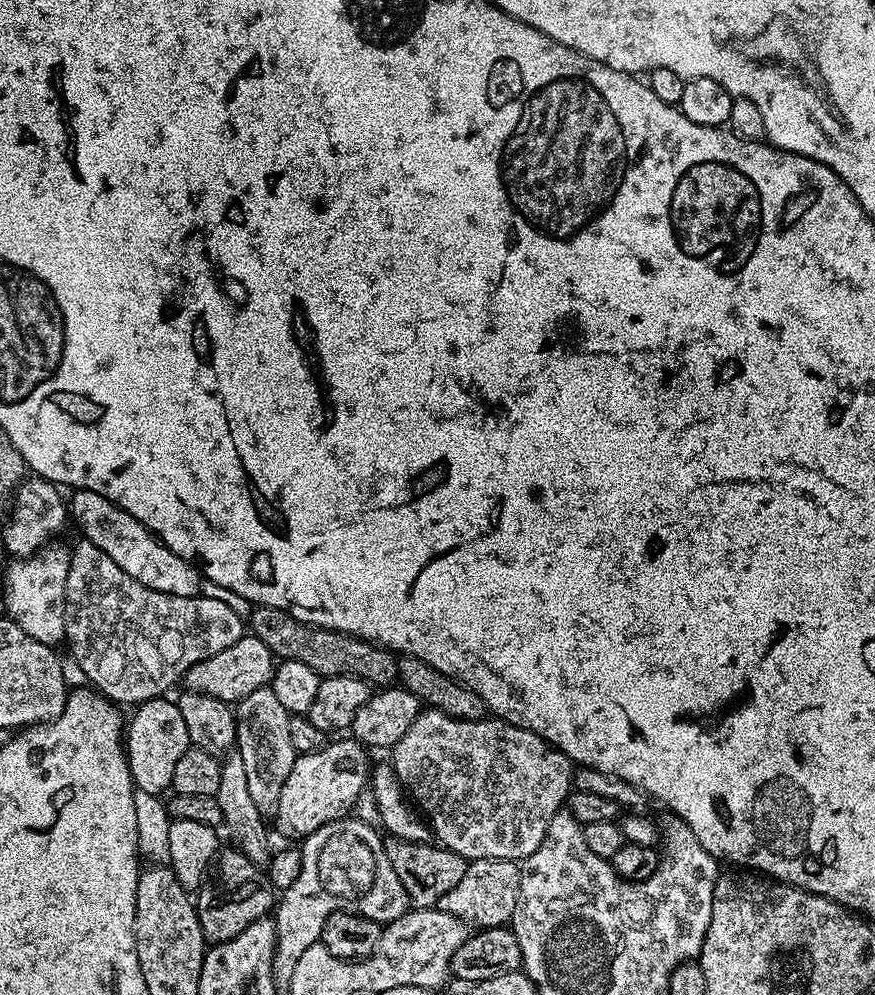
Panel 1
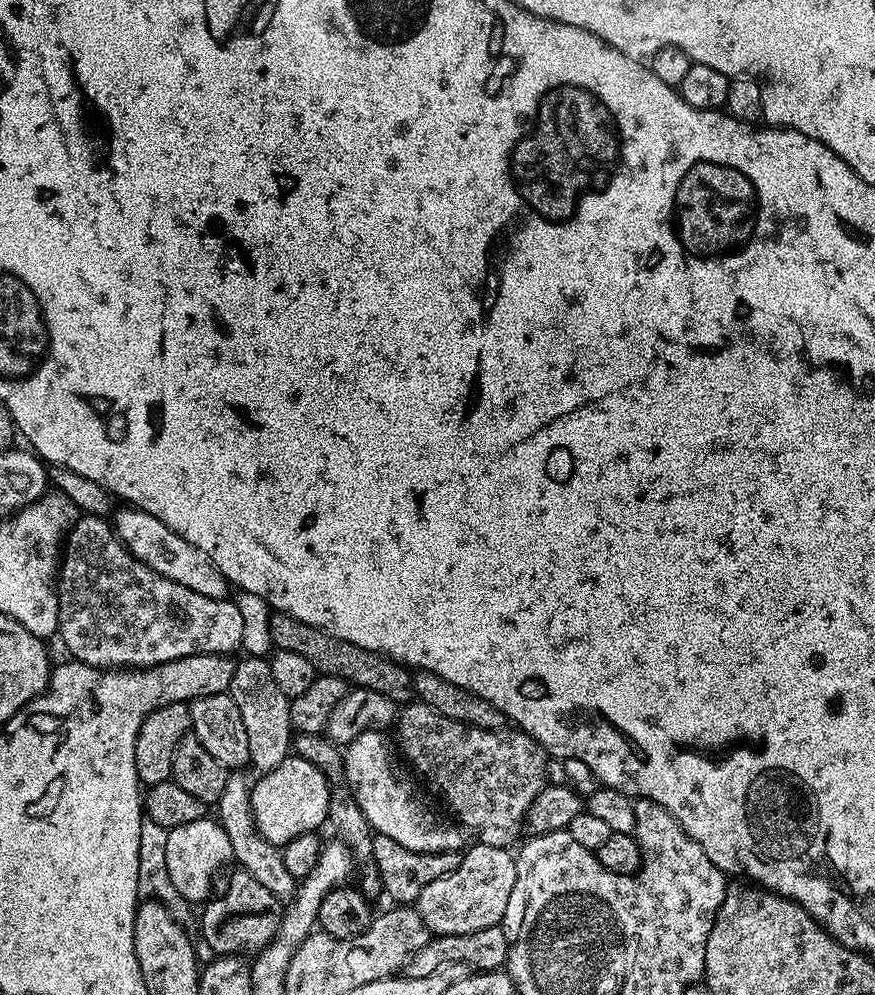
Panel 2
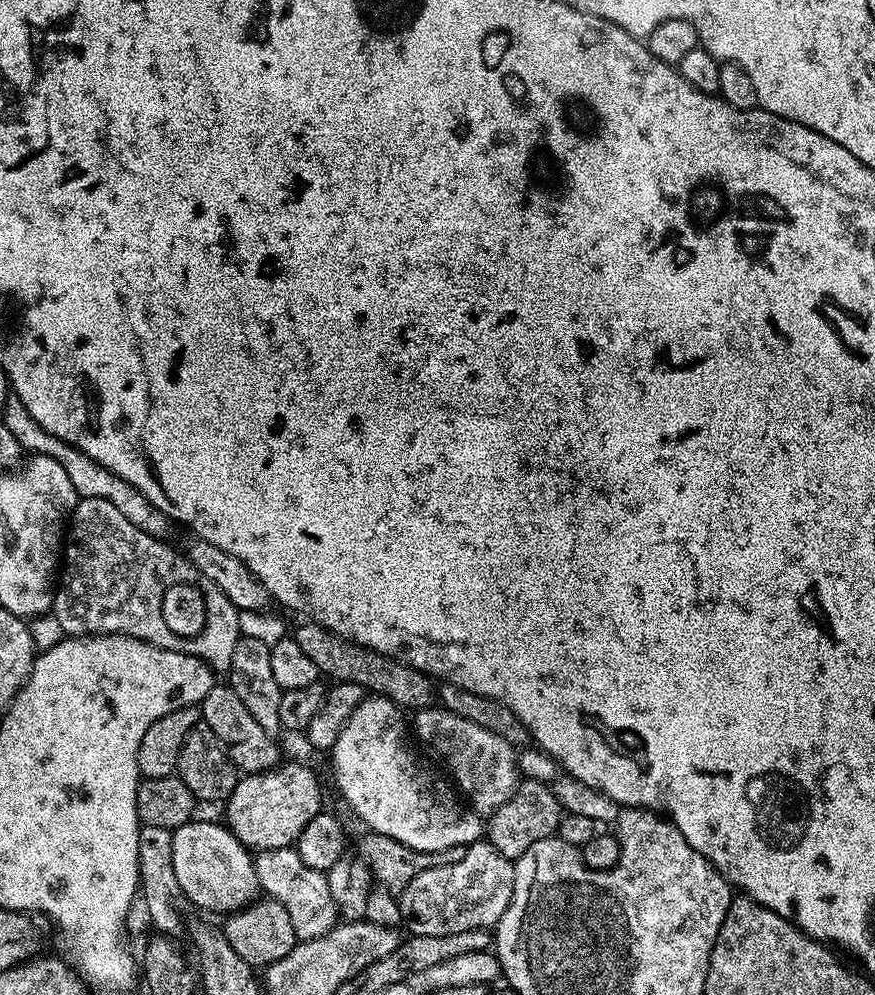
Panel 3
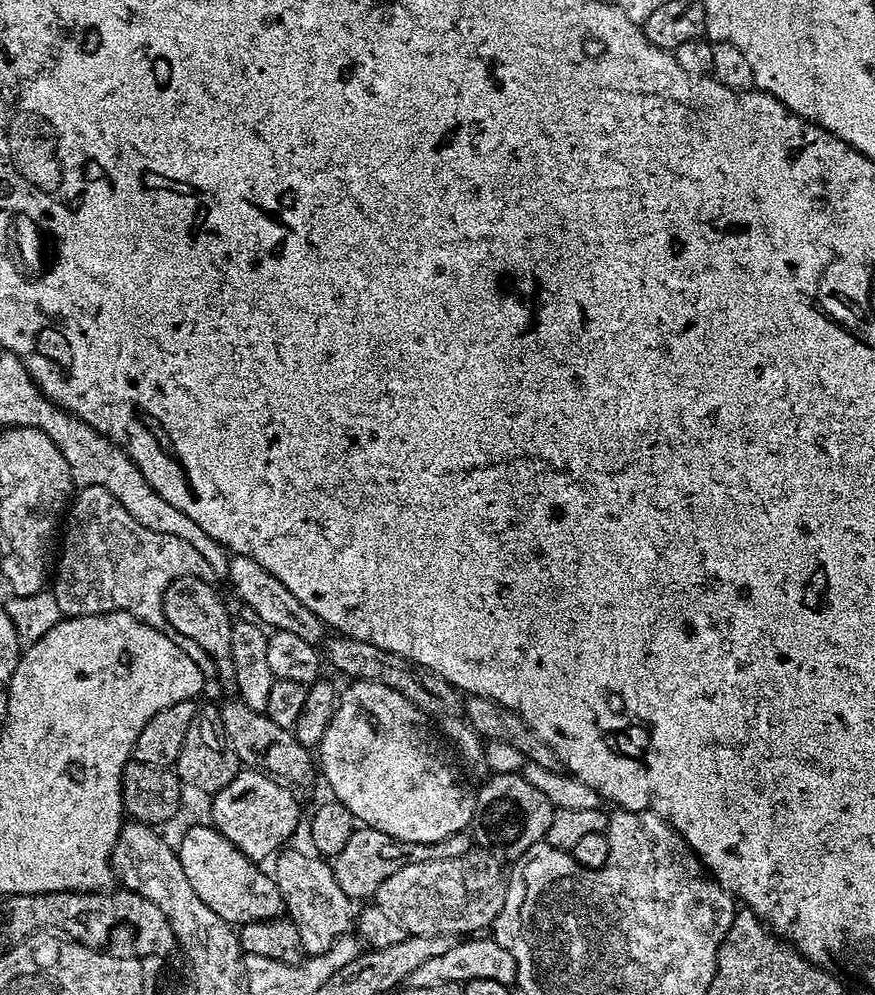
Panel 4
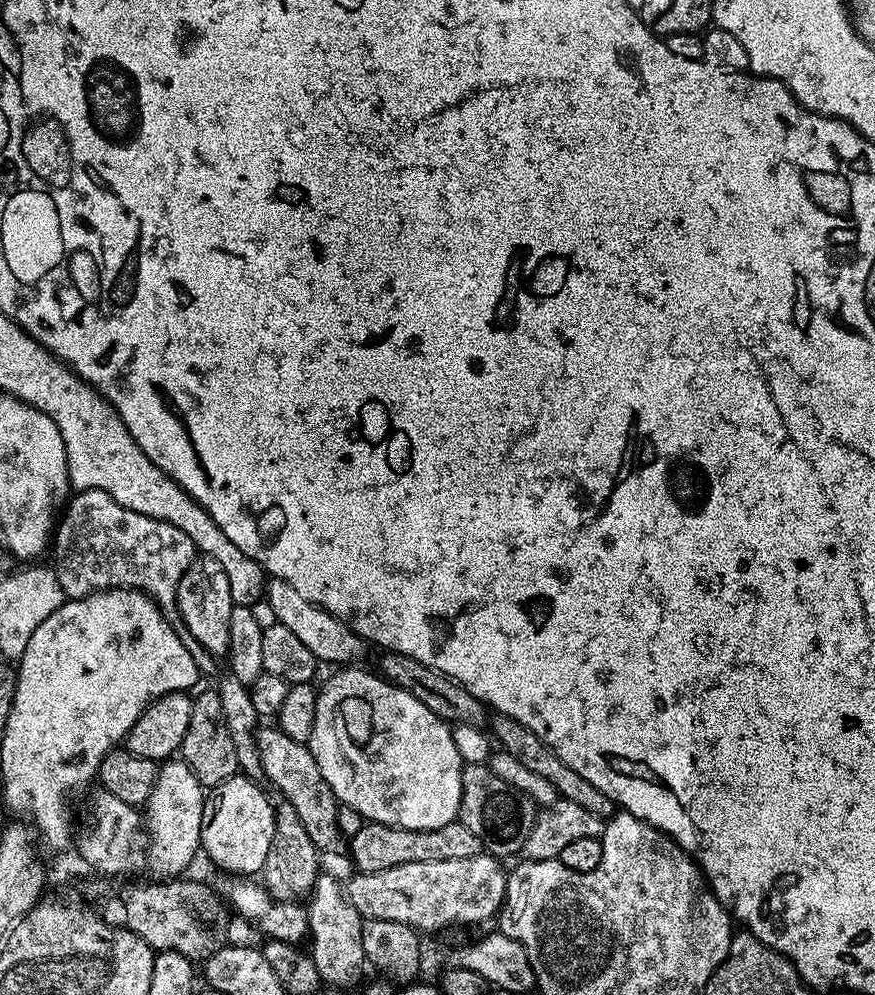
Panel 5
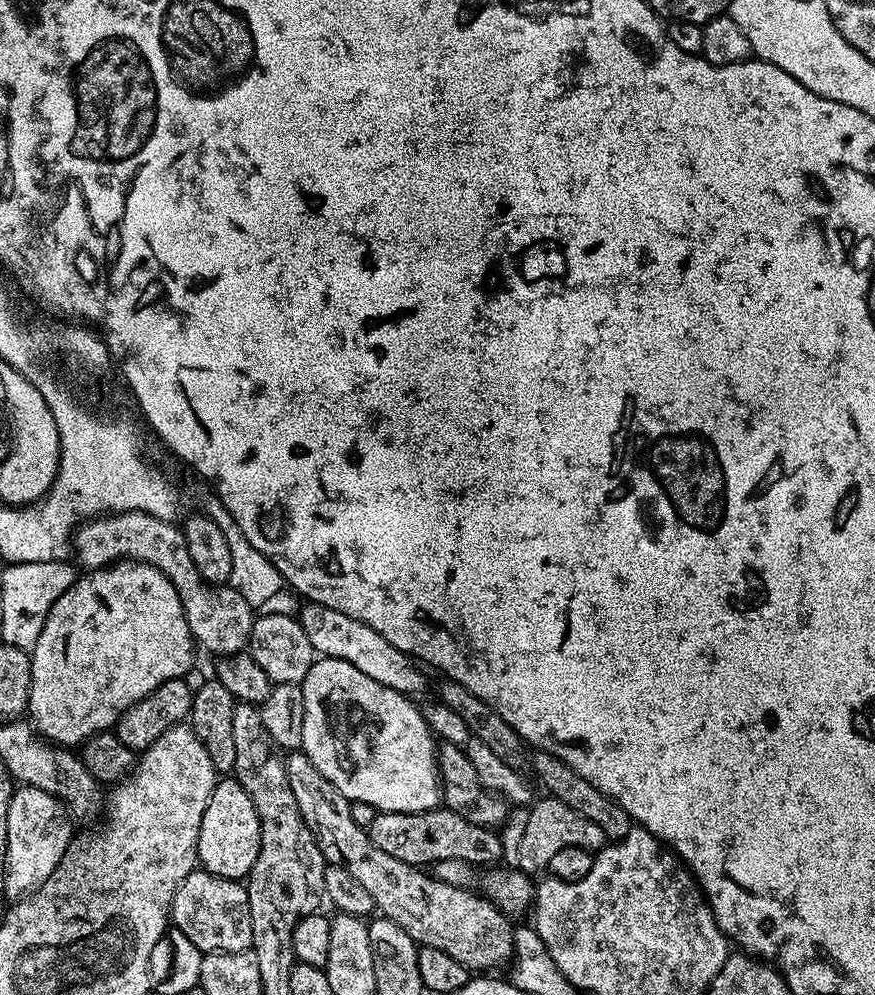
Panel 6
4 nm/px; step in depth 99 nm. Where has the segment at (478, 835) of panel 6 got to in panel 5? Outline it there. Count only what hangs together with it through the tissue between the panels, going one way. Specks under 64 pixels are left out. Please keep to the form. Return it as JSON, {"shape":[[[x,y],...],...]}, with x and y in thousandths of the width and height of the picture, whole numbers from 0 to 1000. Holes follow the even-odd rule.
{"shape":[[[418,826],[409,838],[400,842],[402,864],[414,876],[431,876],[446,870],[455,870],[453,864],[462,867],[480,866],[480,860],[511,860],[512,863],[539,862],[554,855],[554,850],[538,834],[528,827],[501,830],[501,834],[464,834],[447,832],[440,828]]]}

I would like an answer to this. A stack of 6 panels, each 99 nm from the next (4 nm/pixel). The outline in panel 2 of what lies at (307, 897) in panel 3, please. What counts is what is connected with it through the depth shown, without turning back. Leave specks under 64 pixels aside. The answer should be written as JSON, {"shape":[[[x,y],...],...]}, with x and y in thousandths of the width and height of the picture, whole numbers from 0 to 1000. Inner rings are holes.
{"shape":[[[263,778],[258,782],[258,794],[254,794],[254,802],[245,812],[245,815],[251,819],[248,820],[249,827],[254,830],[256,842],[263,846],[265,864],[274,867],[271,869],[278,875],[295,882],[295,886],[299,886],[299,890],[304,890],[304,894],[309,894],[309,898],[321,903],[333,903],[338,899],[339,881],[334,880],[331,874],[327,874],[327,866],[321,853],[314,848],[304,846],[304,842],[299,842],[299,838],[290,826],[290,818],[286,810],[287,801],[286,784],[282,784],[279,778]]]}

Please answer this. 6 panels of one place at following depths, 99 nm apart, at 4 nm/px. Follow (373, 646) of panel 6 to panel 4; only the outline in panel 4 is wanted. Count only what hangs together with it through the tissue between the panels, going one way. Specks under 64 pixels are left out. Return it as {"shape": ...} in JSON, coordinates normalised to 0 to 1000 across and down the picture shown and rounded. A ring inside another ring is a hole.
{"shape":[[[266,558],[261,565],[258,583],[265,586],[266,593],[274,598],[275,608],[295,617],[298,628],[318,635],[331,633],[331,637],[341,637],[341,641],[350,641],[350,645],[359,648],[365,648],[371,642],[373,628],[363,621],[363,617],[359,617],[359,613],[350,613],[350,609],[345,609],[345,605],[341,605],[341,601],[336,601],[336,597],[331,597],[331,593],[327,593],[318,581],[313,581],[313,577],[295,569],[295,565]]]}

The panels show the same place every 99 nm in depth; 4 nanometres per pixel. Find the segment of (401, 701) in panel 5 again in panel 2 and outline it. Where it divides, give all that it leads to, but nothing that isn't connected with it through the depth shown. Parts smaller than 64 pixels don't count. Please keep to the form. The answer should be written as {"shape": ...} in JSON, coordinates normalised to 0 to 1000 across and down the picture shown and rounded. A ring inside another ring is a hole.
{"shape":[[[439,734],[415,736],[392,753],[393,777],[398,790],[402,793],[414,818],[418,818],[418,826],[423,826],[426,837],[448,842],[464,854],[526,856],[531,851],[531,833],[515,823],[506,824],[489,809],[489,804],[485,801],[486,793],[459,767],[449,745],[448,748],[443,745],[443,739]]]}

